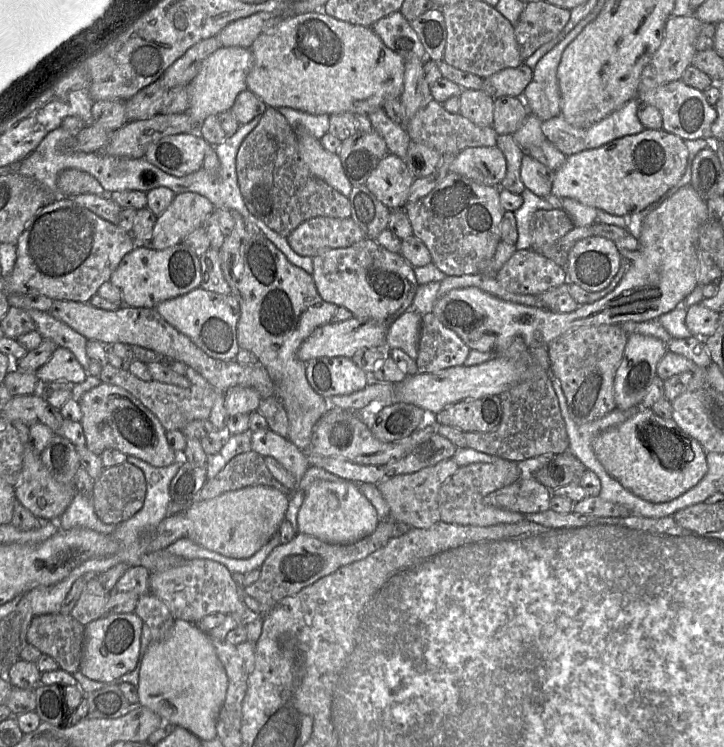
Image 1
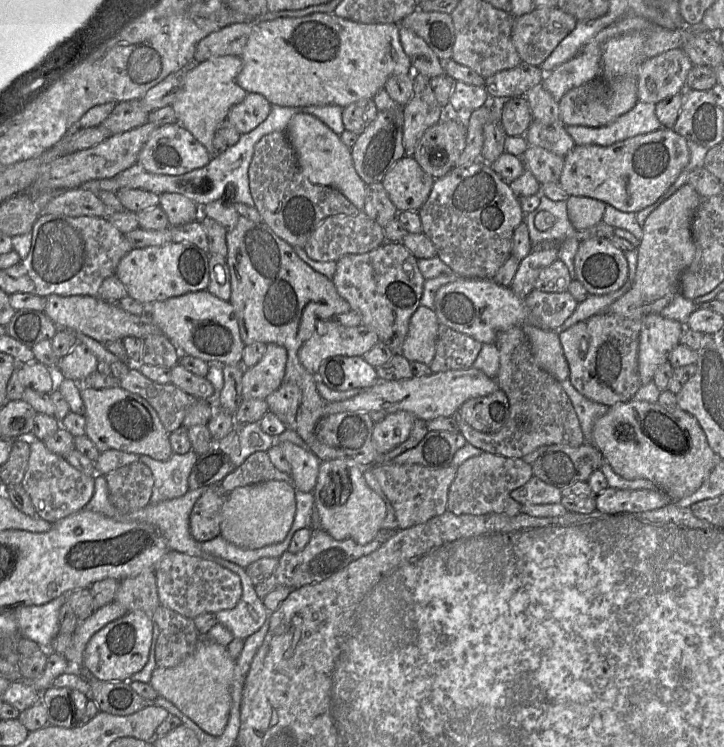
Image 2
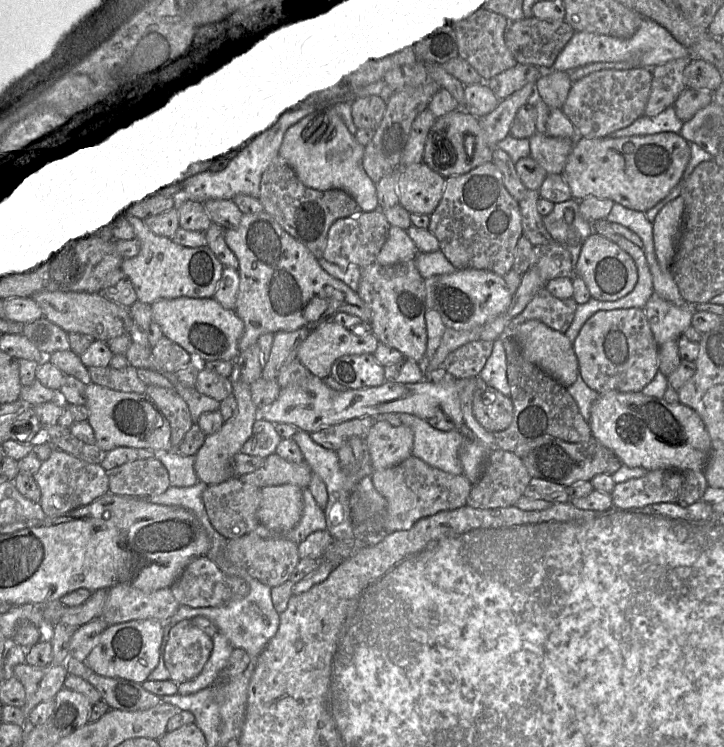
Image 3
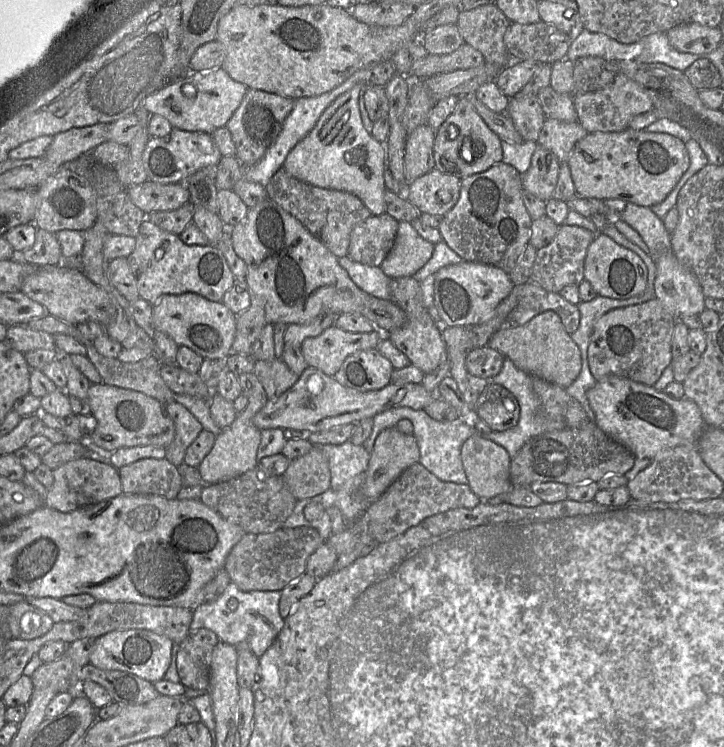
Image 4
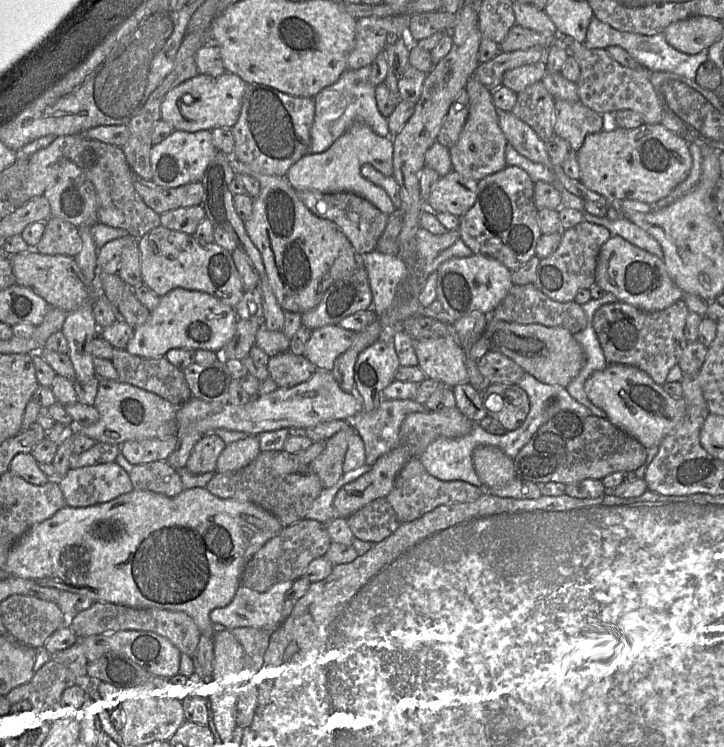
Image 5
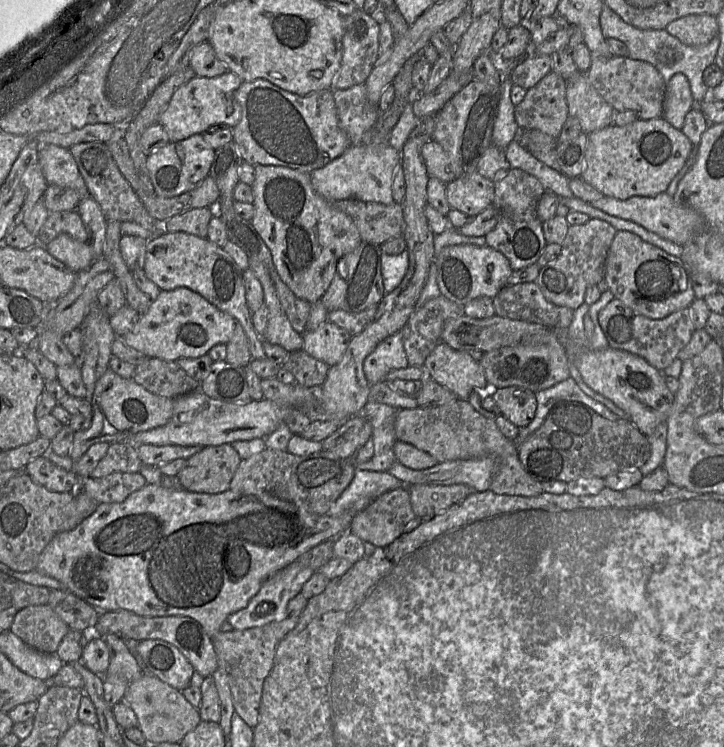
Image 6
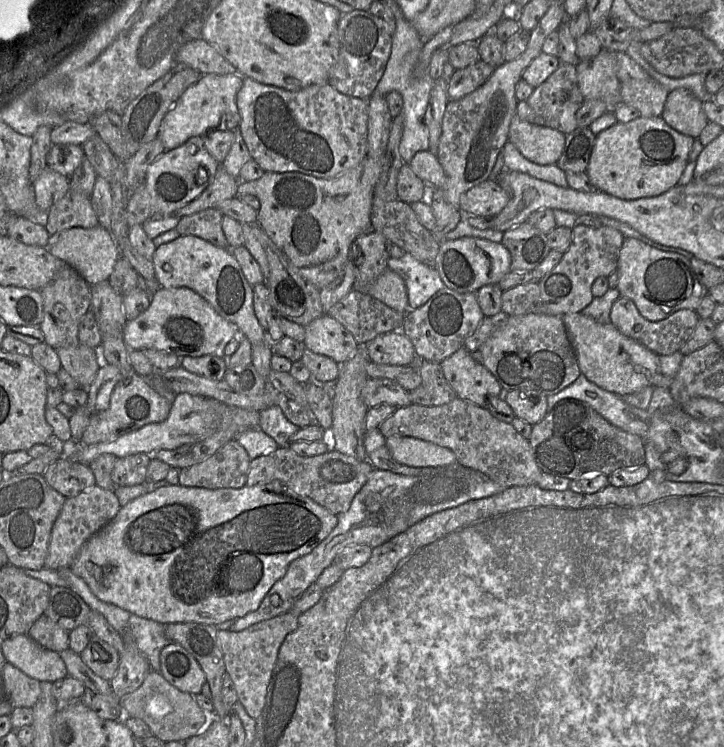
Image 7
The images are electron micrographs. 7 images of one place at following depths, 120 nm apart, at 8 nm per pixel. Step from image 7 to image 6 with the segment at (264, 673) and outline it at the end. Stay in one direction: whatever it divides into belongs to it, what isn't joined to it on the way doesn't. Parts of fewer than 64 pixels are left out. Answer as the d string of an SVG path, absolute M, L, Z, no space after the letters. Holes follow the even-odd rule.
M299 593L288 602L284 615L279 619L261 627L230 632L219 631L212 638L218 667L225 672L228 679L235 713L252 729L259 722L263 684L273 667L277 645L294 629L307 602L308 599Z

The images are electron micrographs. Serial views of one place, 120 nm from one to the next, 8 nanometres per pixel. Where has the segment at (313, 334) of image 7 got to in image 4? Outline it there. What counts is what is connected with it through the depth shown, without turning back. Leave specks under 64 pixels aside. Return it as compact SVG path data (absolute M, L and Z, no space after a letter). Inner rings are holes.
M335 324L301 344L307 367L334 377L345 359L356 352L376 349L383 338L380 330L367 333L345 331Z

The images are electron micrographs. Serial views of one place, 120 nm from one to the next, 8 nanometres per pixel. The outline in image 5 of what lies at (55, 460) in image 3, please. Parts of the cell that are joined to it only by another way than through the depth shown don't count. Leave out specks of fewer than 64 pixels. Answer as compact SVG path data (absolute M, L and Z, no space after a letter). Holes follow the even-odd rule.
M115 462L70 469L58 485L66 506L73 508L109 502L134 490L129 473Z

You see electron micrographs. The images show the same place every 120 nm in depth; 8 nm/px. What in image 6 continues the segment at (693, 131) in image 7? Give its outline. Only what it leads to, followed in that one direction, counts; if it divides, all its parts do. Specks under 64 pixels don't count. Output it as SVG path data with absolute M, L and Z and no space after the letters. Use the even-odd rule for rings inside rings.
M683 74L674 75L666 82L663 118L681 130L688 112L696 106L688 79Z

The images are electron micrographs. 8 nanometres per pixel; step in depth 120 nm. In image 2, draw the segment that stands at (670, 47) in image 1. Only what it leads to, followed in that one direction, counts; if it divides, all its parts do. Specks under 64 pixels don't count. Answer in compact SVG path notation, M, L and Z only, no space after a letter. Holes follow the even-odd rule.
M674 48L646 59L637 74L639 101L657 104L682 93L687 74L694 66L681 48Z

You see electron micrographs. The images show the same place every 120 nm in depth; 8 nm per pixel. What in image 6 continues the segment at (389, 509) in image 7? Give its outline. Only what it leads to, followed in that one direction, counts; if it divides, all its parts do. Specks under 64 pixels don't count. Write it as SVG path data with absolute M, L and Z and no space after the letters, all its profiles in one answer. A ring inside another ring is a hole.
M356 469L351 483L326 514L337 516L344 511L353 511L354 514L357 514L384 493L397 488L407 487L407 485L388 471ZM297 561L292 562L271 575L262 584L259 591L249 600L247 606L230 614L226 621L234 630L243 630L253 627L261 627L279 619L284 615L288 602L300 593L303 585L314 572L315 570L306 565L298 563Z

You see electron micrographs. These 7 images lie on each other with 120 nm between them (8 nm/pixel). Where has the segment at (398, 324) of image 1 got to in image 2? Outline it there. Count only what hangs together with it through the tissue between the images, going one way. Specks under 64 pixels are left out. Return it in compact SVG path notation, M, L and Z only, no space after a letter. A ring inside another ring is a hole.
M420 305L410 319L400 354L410 362L429 365L435 356L439 325L435 311Z

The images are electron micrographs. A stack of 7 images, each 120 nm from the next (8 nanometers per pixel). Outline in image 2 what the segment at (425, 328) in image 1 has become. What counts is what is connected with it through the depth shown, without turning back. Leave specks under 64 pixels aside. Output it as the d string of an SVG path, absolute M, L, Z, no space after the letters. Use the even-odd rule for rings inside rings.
M440 324L435 356L429 367L433 373L471 368L482 346L481 342L471 336Z

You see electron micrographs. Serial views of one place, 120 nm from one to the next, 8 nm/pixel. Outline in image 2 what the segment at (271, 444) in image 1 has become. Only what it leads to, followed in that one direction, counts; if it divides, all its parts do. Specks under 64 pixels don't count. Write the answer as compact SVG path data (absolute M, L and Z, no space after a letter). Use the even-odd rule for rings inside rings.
M289 441L275 443L280 446L290 464L295 488L303 492L313 492L321 461L308 448L302 448Z

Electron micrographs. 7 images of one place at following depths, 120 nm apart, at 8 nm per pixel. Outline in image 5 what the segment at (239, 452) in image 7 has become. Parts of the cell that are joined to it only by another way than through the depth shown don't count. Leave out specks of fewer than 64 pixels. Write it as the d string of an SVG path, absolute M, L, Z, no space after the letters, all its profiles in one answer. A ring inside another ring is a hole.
M215 433L203 435L195 444L186 464L194 474L215 473L219 455L226 443Z

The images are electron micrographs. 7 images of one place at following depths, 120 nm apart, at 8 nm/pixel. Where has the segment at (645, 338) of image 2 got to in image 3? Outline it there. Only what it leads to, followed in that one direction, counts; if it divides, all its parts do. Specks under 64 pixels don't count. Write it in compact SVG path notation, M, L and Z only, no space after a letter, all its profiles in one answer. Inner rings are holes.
M653 293L643 307L654 339L659 346L667 341L678 340L691 326L695 304L677 306Z

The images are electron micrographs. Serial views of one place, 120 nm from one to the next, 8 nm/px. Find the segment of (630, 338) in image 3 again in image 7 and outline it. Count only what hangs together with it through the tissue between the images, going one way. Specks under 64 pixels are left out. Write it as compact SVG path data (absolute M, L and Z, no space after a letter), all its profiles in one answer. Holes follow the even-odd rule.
M622 296L614 302L610 312L610 323L613 326L623 335L634 339L658 356L671 355L679 351L693 335L699 320L700 318L695 311L683 309L663 320L652 322L640 314L632 300Z

